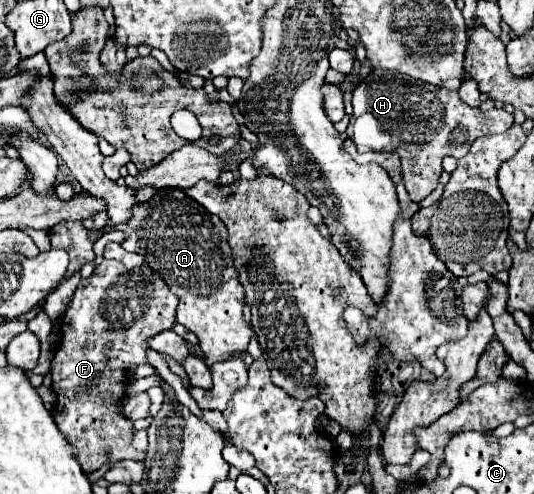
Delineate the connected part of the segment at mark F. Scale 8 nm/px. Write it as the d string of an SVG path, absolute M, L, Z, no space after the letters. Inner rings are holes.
M103 259L95 267L91 279L77 287L61 319L61 341L51 363L53 391L57 393L55 423L75 447L75 459L85 473L97 471L111 459L145 459L145 453L129 445L133 423L119 411L119 403L125 397L125 375L131 365L147 363L147 337L171 329L175 323L179 301L165 281L157 289L139 287L135 293L125 287L127 281L129 273L119 261Z

